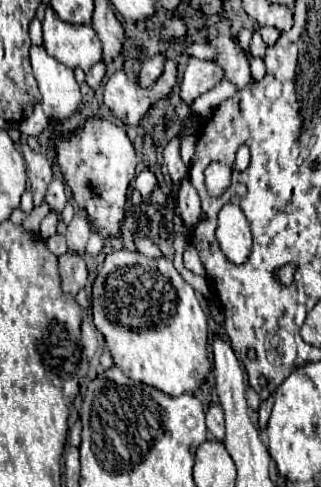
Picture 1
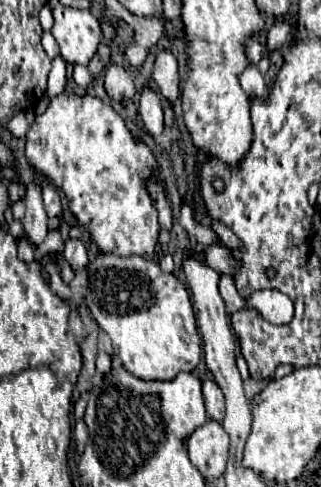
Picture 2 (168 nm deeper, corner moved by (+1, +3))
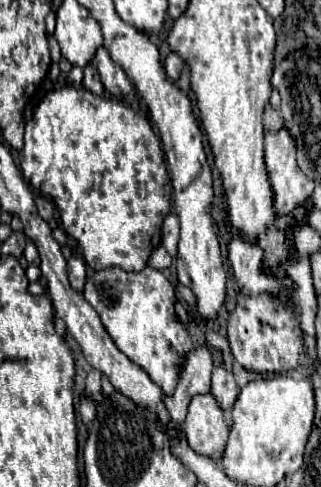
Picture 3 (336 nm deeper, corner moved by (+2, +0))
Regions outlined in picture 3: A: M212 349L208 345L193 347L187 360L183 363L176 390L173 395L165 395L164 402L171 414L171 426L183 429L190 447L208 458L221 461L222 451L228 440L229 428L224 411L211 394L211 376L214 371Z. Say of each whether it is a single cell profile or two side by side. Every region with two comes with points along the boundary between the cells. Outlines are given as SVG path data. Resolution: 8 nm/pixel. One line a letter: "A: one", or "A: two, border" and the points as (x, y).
A: two, border (209, 392), (197, 393), (189, 400), (181, 427)

